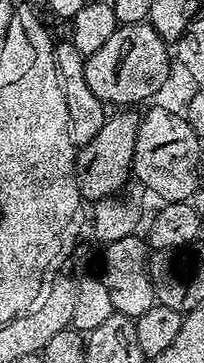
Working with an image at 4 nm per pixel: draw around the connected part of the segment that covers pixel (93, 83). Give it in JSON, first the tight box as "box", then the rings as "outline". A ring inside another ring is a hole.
{"box":[85,22,173,108],"outline":[[[126,22],[117,25],[114,36],[110,36],[98,52],[85,57],[86,84],[90,84],[90,92],[109,107],[136,108],[139,102],[155,99],[173,61],[169,43],[158,36],[151,22]]]}

